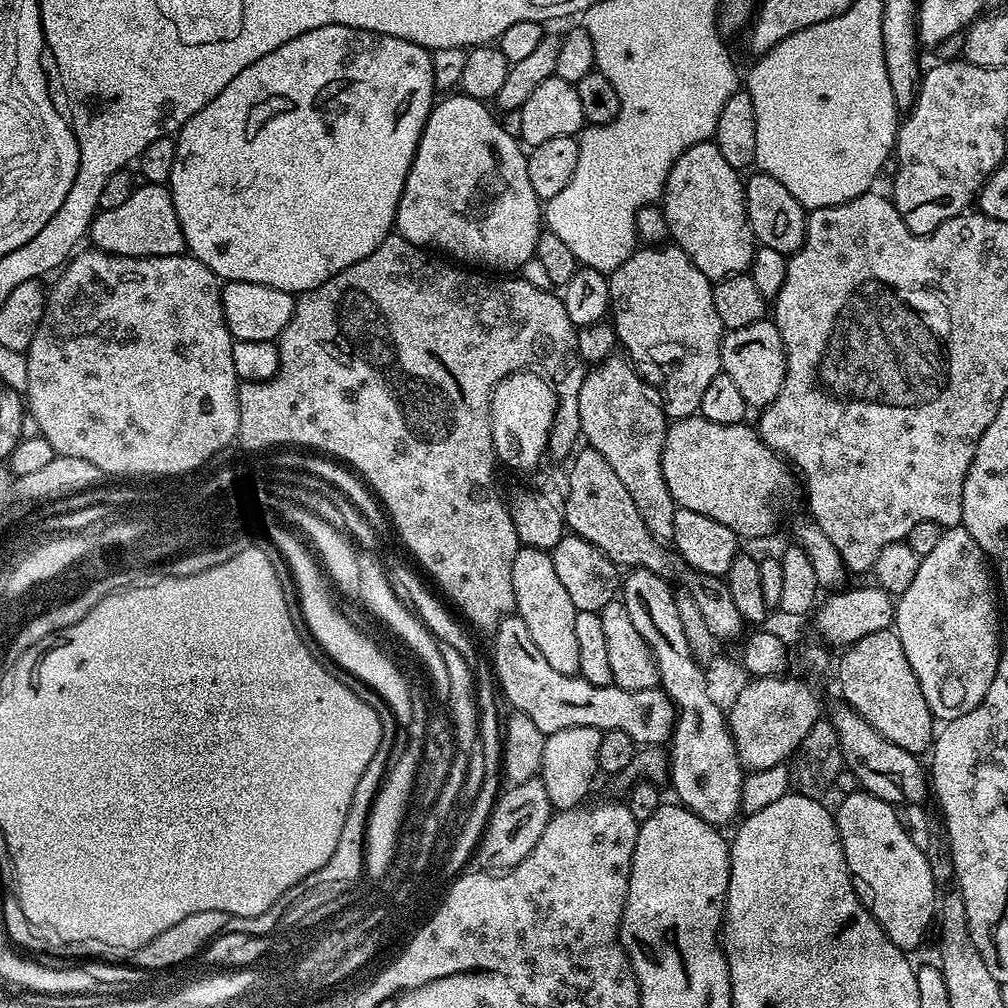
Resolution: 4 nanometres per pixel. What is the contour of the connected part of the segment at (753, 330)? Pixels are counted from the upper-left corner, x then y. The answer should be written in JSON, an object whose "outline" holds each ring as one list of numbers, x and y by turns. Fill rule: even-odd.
{"outline":[[765,318,750,322,750,326,725,331,724,341,720,343,720,366,738,385,749,409,767,408,774,398,778,398,778,390,782,390,782,382,786,378,786,354,782,334,778,334,776,323]]}

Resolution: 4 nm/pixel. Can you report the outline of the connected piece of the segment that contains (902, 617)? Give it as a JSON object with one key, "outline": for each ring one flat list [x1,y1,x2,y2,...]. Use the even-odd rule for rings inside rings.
{"outline":[[962,526,944,529,934,550,920,557,914,582,910,582,910,586,906,586,906,590,895,601,896,637,902,642,906,662,910,662,910,670,914,670,918,678,918,686,922,686,926,706,930,706,937,721,962,718,962,714,970,714,970,710,974,710,974,706,978,706,978,702,986,698,986,690,990,690,990,682,994,682,994,674,1000,661,1002,637,999,602,1001,603,998,599,998,584,990,561,978,542,974,542,974,538]]}

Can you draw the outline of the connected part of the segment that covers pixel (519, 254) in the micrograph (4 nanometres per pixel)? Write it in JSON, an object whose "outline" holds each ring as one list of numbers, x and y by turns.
{"outline":[[448,94,445,96,448,97,441,104,440,101,433,103,432,112,428,115,426,126,420,135,420,141,416,147,416,153,406,178,406,186,402,190,402,198,396,207,395,231,410,243,418,245,419,248,435,250,437,253,443,254,453,261,463,262,468,266,479,266,484,270,499,270,504,274,511,273,513,270,516,270,512,268,520,268,527,260,531,261,535,257,536,243,542,231,542,202,534,194,534,186,530,186,528,157,521,141,511,137,510,134,506,134,501,121,496,116,495,118,492,117,493,109,485,101,475,100,463,94]]}

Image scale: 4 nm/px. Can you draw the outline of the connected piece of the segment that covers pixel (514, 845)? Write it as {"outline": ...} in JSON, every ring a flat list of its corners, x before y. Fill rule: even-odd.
{"outline":[[539,777,507,787,496,799,475,851,481,869,507,871,528,857,554,815,549,794],[495,866,495,867,494,867]]}

